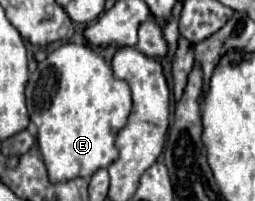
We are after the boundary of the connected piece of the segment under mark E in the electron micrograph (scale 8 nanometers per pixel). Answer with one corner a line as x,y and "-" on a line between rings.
62,44
52,50
46,60
30,74
26,86
28,114
38,128
38,148
42,152
44,164
48,168
50,182
66,182
72,178
90,178
96,170
108,168
118,158
118,148
114,146
116,130
128,120
132,108
132,94
124,80
118,80
102,56
98,56
88,44

